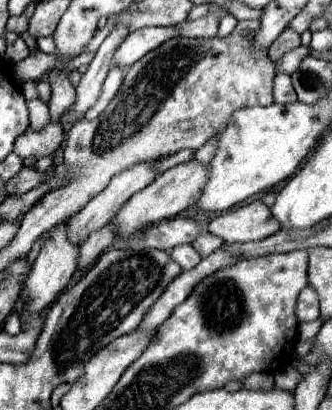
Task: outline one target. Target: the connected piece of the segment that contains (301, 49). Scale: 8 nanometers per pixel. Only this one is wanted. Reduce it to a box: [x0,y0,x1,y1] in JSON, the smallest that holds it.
[276,46,310,74]

